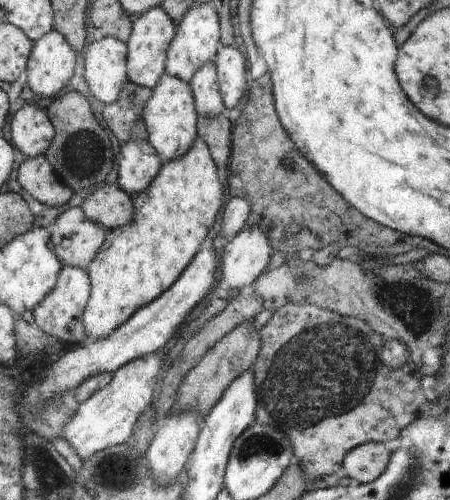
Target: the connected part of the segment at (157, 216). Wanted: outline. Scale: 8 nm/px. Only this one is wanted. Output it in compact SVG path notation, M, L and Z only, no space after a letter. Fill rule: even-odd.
M199 136L194 138L192 146L183 156L175 161L163 162L149 187L133 198L134 216L130 224L107 230L101 249L90 262L87 275L92 288L82 315L84 333L99 338L107 337L139 308L150 304L166 292L200 252L199 246L219 216L222 202L227 198L226 193L220 184L209 148Z

